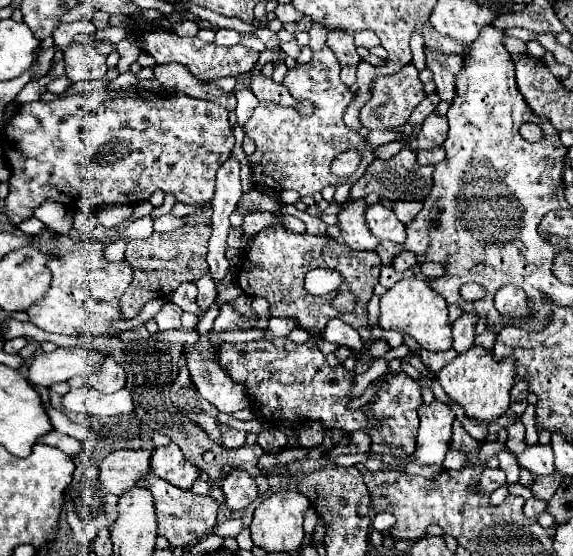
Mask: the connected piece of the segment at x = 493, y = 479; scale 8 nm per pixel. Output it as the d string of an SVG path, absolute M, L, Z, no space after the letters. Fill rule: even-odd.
M486 468L486 470L482 472L478 484L472 486L472 490L474 490L474 492L486 492L486 494L490 494L490 492L494 492L498 486L502 486L502 484L506 484L506 474L504 474L500 468L498 468L498 470Z

